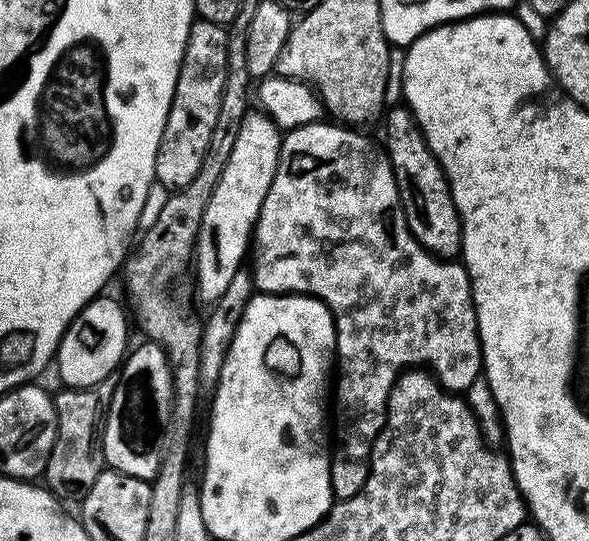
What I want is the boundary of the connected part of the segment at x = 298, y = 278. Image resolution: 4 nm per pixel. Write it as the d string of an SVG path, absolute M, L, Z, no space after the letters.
M318 120L307 124L306 126L296 126L293 130L288 131L282 137L281 140L281 159L277 165L277 171L275 172L275 180L271 184L271 188L267 192L267 196L263 200L263 208L259 212L257 217L257 225L255 227L255 254L257 250L257 267L252 267L251 273L253 275L253 285L262 294L284 294L286 292L296 292L298 294L307 294L310 298L318 298L319 301L324 302L329 307L329 311L333 313L333 325L337 328L337 348L335 351L335 366L336 369L341 369L341 379L337 382L337 434L335 430L335 445L331 450L331 461L329 467L331 468L331 488L333 489L334 499L340 500L343 498L350 498L359 493L363 488L363 484L367 480L369 475L369 453L373 447L373 441L379 436L379 432L383 428L385 423L385 409L387 408L387 400L389 399L389 393L391 388L395 384L395 380L401 375L402 370L410 368L428 368L433 377L450 392L465 392L468 391L469 386L476 378L482 377L483 363L481 361L481 337L479 336L479 328L477 327L477 309L473 303L473 286L469 282L469 271L465 269L464 265L457 260L442 260L433 257L432 254L428 254L422 246L415 240L415 236L409 230L409 225L405 219L405 213L403 212L403 204L401 203L401 197L399 196L399 188L395 184L395 172L391 168L389 163L389 155L385 153L384 149L380 145L373 146L373 142L369 138L364 138L361 132L356 129L350 128L345 124L334 124L332 121L325 122L326 120Z

